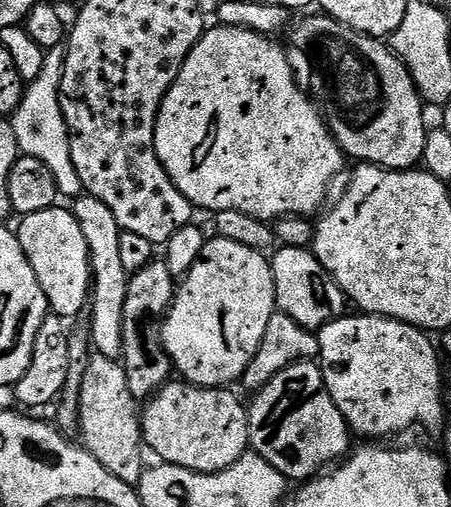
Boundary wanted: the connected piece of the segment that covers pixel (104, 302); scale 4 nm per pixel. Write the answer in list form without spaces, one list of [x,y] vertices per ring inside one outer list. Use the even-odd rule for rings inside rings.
[[[90,195],[74,198],[73,212],[77,223],[81,223],[81,231],[85,234],[85,243],[89,243],[91,252],[91,280],[93,288],[89,298],[89,314],[91,313],[91,329],[89,340],[94,352],[101,357],[122,358],[121,319],[125,311],[127,283],[129,275],[121,264],[120,244],[121,230],[113,211],[101,203],[101,199]]]

